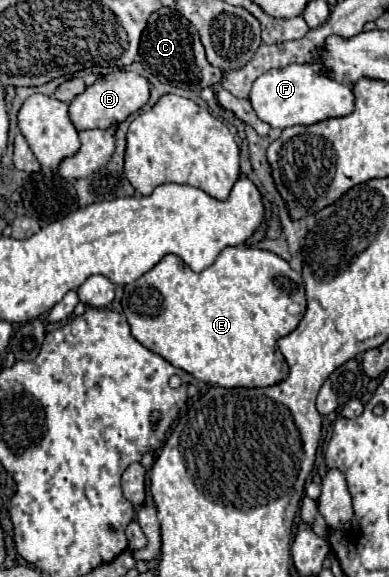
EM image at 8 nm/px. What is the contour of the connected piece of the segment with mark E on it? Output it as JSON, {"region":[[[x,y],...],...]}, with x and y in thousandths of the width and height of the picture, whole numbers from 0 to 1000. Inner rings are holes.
{"region":[[[584,428],[568,435],[568,442],[553,449],[542,463],[532,463],[522,473],[496,473],[460,445],[450,442],[424,442],[388,470],[362,477],[347,490],[321,494],[321,515],[311,522],[316,542],[337,563],[342,584],[368,594],[378,605],[409,612],[419,622],[429,622],[440,633],[476,640],[491,646],[501,657],[537,664],[537,667],[563,667],[563,671],[692,671],[722,664],[743,650],[743,633],[728,619],[728,612],[712,601],[712,591],[733,581],[743,581],[784,546],[784,494],[774,484],[774,473],[753,470],[738,452],[728,452],[717,442],[676,432],[645,432],[645,428]]]}

